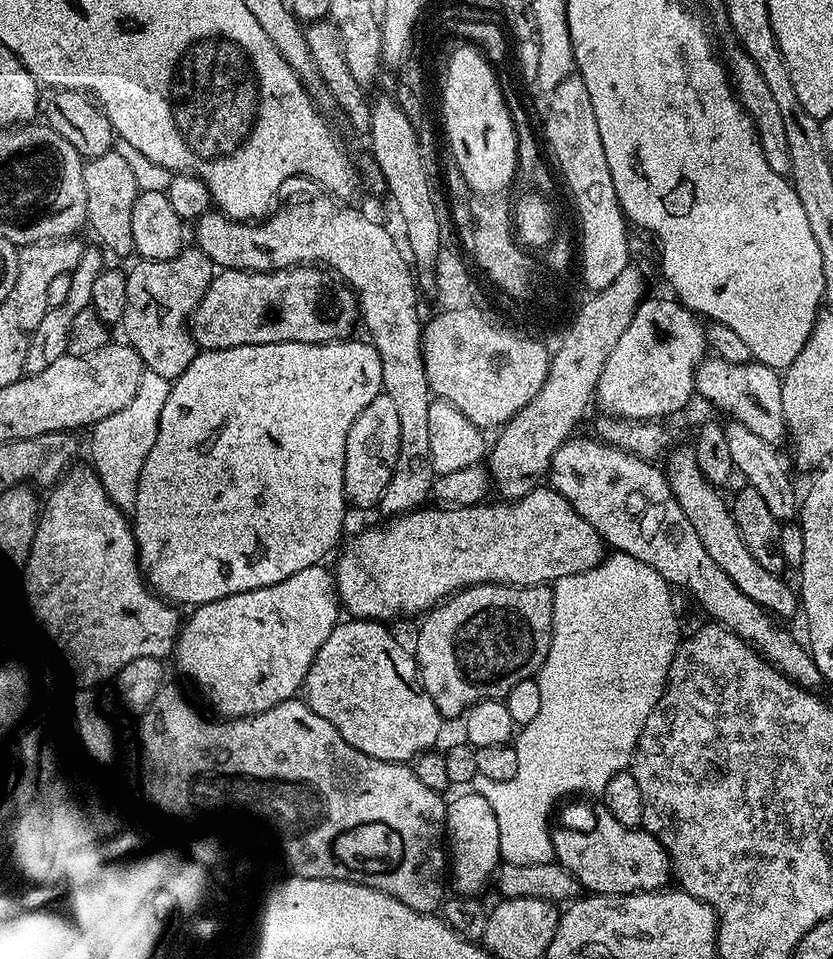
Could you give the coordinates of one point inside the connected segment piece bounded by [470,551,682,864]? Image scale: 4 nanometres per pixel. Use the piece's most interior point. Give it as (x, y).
(614, 633)

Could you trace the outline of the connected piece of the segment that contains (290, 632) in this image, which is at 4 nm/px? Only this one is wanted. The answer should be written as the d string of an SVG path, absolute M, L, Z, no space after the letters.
M323 563L306 566L306 570L302 570L298 574L290 574L290 578L286 578L274 586L262 586L258 590L246 590L242 594L230 594L226 598L218 598L214 602L201 604L191 611L193 612L192 617L189 620L187 617L186 623L183 625L178 637L174 649L174 657L176 656L177 662L180 663L181 670L186 675L193 676L208 691L208 696L212 699L213 706L221 712L217 712L221 717L239 718L241 716L253 716L259 712L265 712L282 702L293 699L303 689L304 679L318 654L318 650L322 650L322 644L326 642L326 638L330 638L334 626L341 623L342 620L342 605L340 596L336 593L336 578L333 569L331 567L324 567Z

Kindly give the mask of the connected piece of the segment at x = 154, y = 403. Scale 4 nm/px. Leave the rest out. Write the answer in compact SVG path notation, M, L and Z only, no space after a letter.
M145 371L134 399L123 410L118 410L118 414L110 414L110 418L102 418L91 425L92 462L111 499L125 510L135 509L142 466L154 446L154 438L158 438L158 426L171 389L171 383L162 378L162 374Z

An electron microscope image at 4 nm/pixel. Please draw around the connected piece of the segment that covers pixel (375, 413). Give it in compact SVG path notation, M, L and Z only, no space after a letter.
M380 395L358 414L346 440L346 470L344 471L344 496L356 508L375 509L382 494L386 494L392 471L400 457L400 426L398 406L386 395Z

